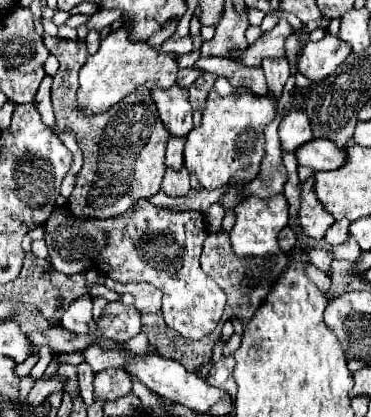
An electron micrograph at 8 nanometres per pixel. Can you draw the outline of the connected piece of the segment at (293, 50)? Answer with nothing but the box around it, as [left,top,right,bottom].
[285,35,301,75]

